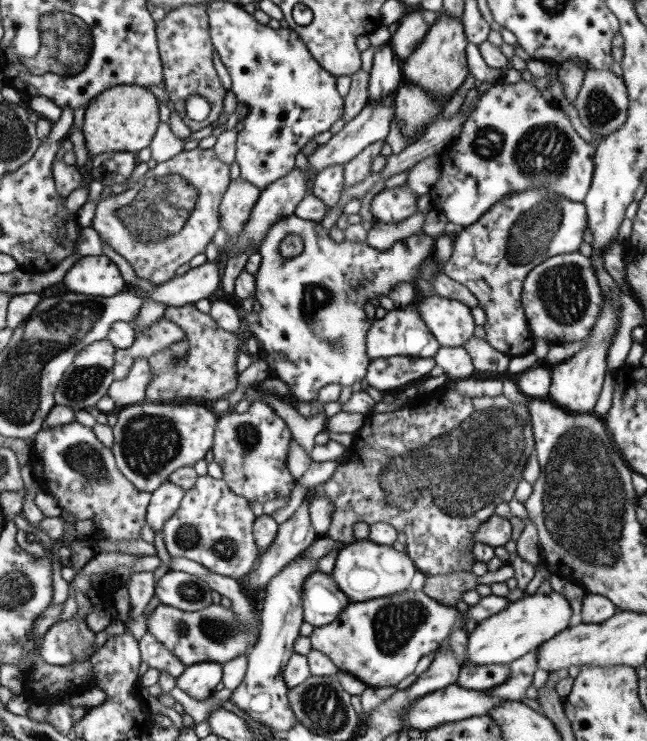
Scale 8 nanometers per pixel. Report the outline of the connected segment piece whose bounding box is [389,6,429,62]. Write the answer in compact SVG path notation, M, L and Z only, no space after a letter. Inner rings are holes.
M422 8L408 11L398 23L396 31L390 35L389 44L395 57L403 62L419 46L429 25L423 20Z

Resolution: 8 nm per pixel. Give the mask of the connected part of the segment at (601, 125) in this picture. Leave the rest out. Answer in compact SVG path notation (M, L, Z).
M589 70L583 76L573 106L577 111L580 123L591 134L607 136L607 134L615 132L625 122L625 116L627 116L627 89L622 78L618 78L611 71Z

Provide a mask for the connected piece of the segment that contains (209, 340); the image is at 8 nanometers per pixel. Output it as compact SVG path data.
M194 304L165 307L163 318L175 322L183 332L182 340L187 344L187 353L179 363L173 363L169 346L149 355L146 360L153 377L145 386L144 402L169 403L175 398L185 400L217 400L227 396L235 389L235 360L241 349L236 333L219 328L211 317L195 309Z

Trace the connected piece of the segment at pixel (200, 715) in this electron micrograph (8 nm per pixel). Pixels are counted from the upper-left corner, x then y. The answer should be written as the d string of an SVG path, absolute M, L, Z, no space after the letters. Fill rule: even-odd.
M173 687L168 694L174 699L174 702L182 706L184 713L193 719L193 725L195 725L204 720L211 711L218 709L218 705L223 701L229 699L231 692L233 691L222 688L220 691L213 691L205 700L193 700L177 687Z

